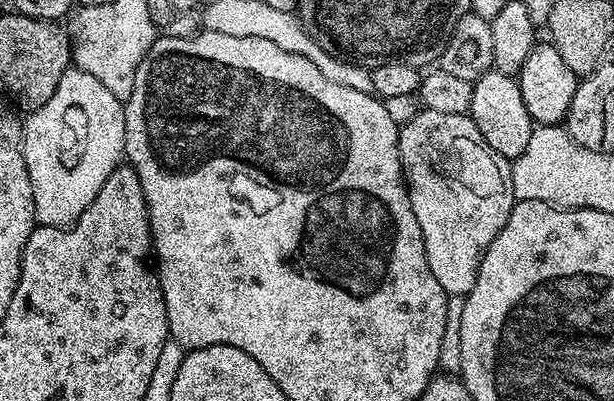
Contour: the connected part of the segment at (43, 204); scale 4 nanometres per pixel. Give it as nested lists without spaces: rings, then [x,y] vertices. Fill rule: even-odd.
[[[69,67],[62,75],[54,95],[42,103],[42,107],[31,110],[23,118],[24,158],[26,171],[30,175],[30,187],[34,191],[34,211],[41,225],[63,229],[72,225],[94,203],[94,195],[102,191],[106,179],[115,171],[124,156],[124,107],[115,95],[94,75],[75,67]]]

